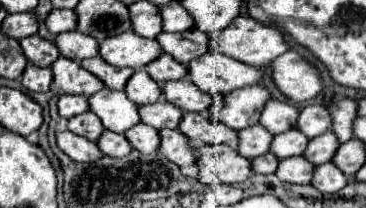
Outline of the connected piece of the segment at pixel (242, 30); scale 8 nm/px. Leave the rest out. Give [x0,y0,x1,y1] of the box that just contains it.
[210,16,288,68]

